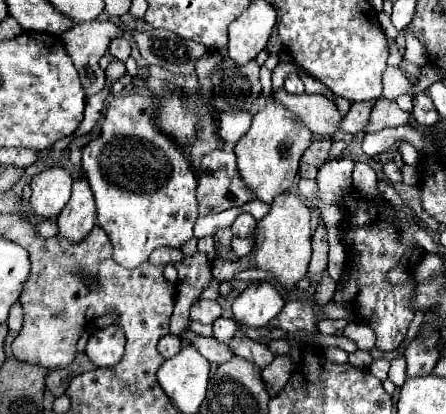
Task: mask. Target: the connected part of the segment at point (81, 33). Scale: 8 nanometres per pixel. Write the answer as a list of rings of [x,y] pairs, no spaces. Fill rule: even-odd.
[[[84,22],[68,28],[62,36],[66,52],[70,54],[84,92],[100,92],[106,82],[104,70],[100,70],[98,60],[108,50],[112,38],[118,36],[118,28],[112,22]]]

